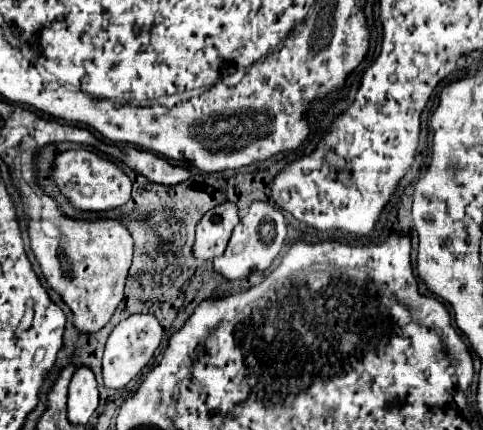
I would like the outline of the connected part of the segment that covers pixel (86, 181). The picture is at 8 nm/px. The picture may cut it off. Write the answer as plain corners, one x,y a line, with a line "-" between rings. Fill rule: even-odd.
69,149
57,153
53,159
53,181
67,201
79,211
103,213
125,205
131,197
131,179
109,159
99,157
87,149

